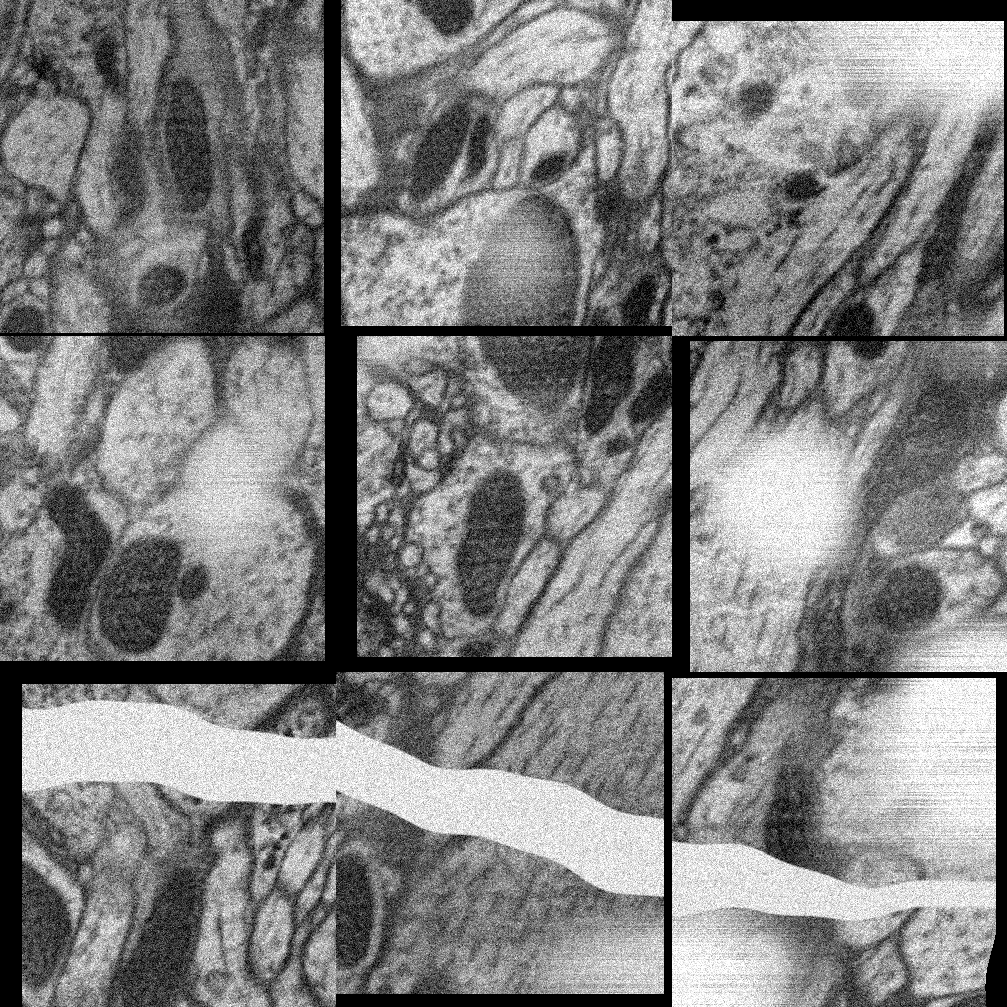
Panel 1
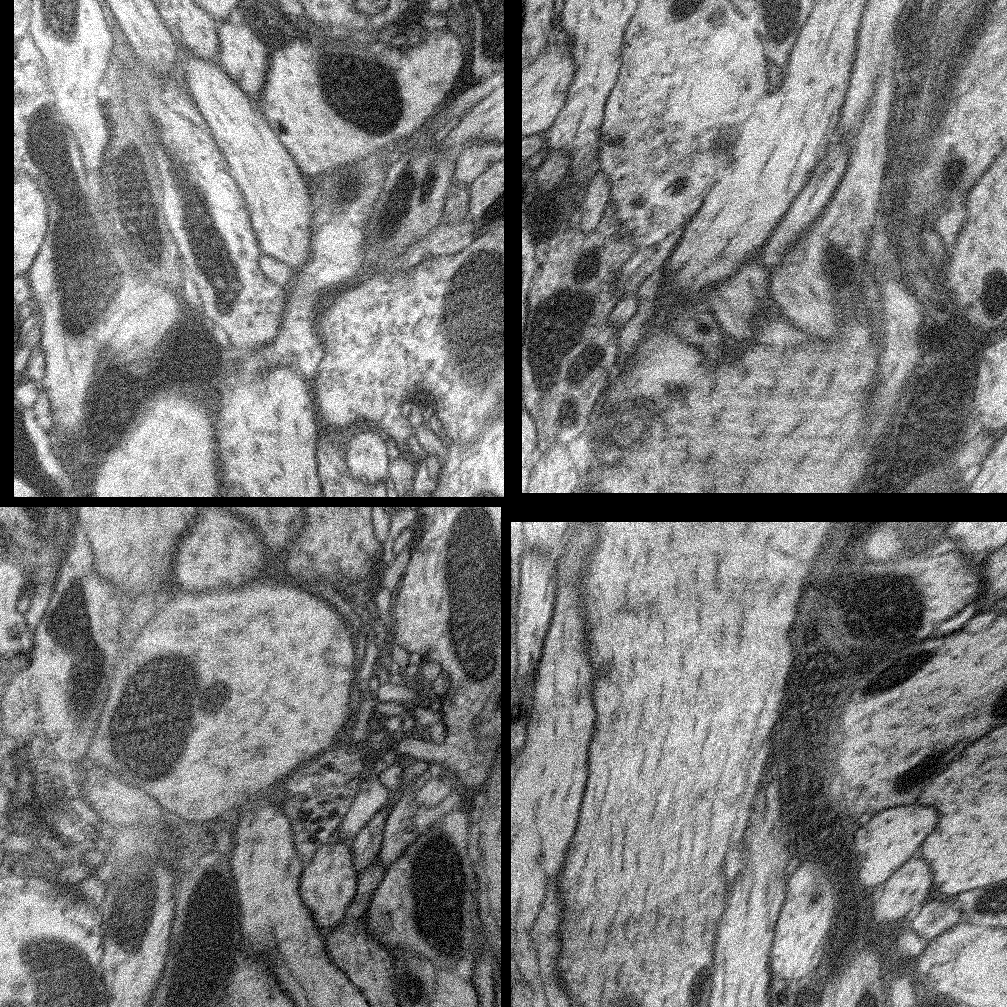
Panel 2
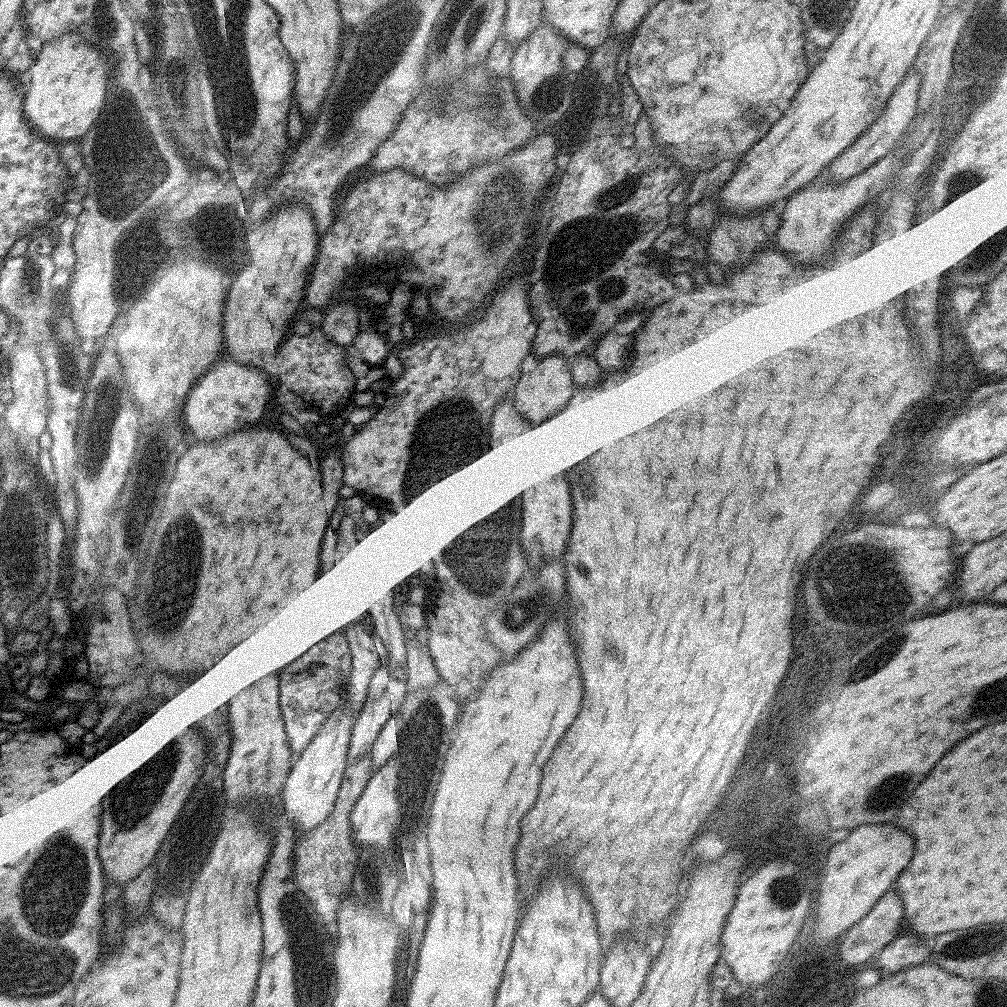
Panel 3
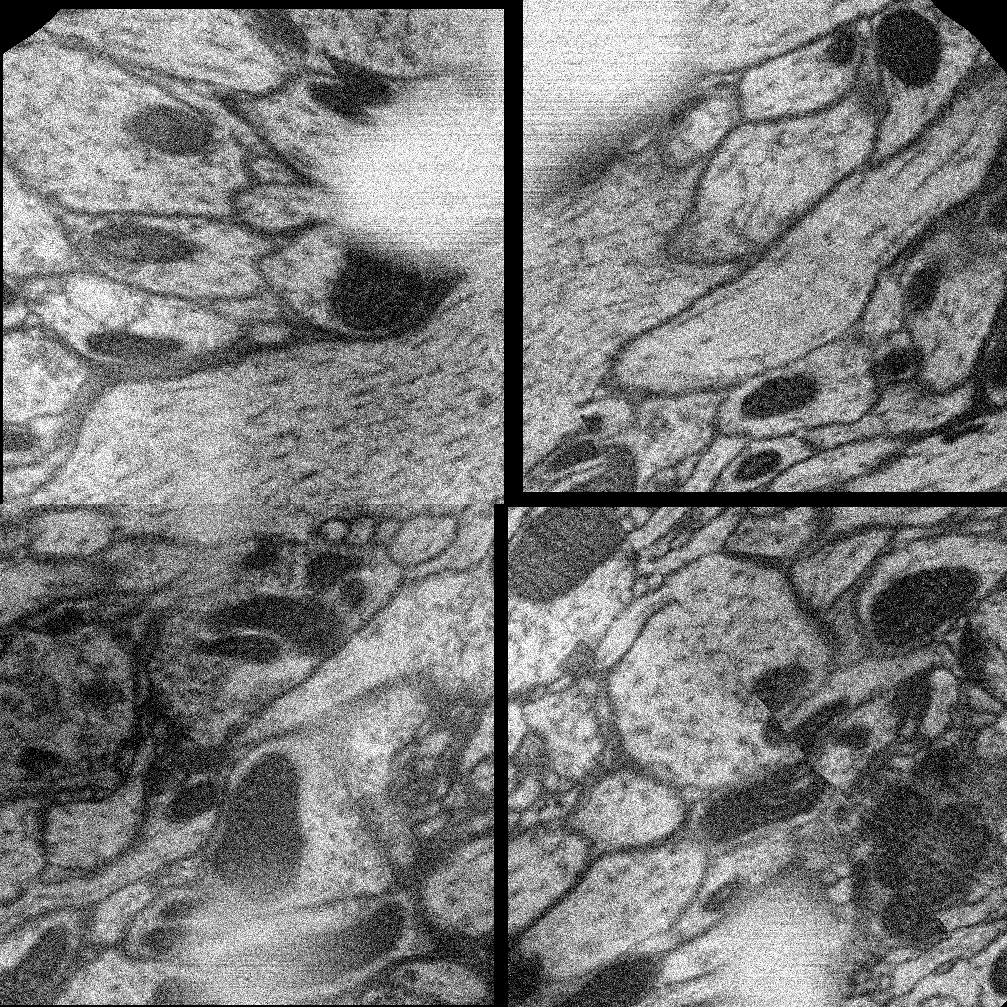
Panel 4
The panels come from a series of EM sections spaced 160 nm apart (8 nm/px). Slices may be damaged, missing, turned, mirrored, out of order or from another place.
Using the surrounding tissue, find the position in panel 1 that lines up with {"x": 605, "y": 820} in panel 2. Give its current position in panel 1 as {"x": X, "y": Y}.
{"x": 549, "y": 737}

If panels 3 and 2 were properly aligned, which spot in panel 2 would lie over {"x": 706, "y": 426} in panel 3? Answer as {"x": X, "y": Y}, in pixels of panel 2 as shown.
{"x": 665, "y": 426}

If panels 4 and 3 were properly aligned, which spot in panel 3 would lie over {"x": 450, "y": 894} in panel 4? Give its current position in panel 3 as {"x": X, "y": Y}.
{"x": 303, "y": 210}

